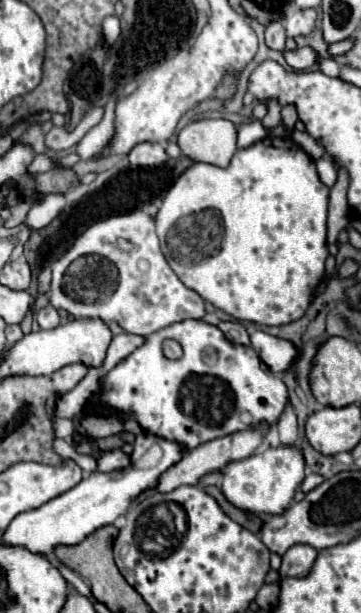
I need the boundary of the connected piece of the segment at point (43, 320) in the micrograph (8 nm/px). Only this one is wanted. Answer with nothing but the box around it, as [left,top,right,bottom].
[35,306,61,330]

